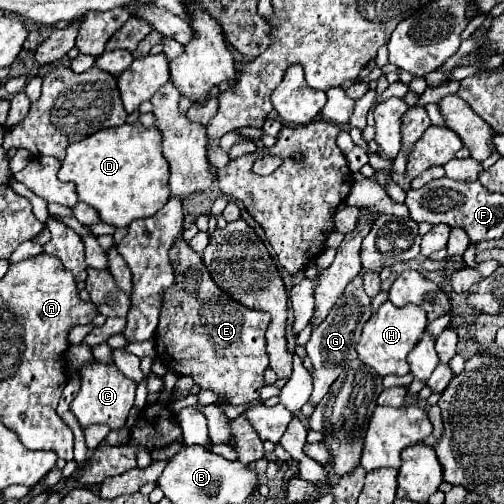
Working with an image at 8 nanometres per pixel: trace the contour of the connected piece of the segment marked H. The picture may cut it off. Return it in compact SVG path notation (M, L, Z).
M386 301L384 305L380 305L378 313L374 313L366 321L362 329L362 337L356 345L358 359L364 365L370 365L372 369L376 369L376 373L382 377L384 375L406 375L410 371L406 357L418 343L418 337L422 337L424 329L426 329L426 313L422 313L418 305L396 307L390 301Z

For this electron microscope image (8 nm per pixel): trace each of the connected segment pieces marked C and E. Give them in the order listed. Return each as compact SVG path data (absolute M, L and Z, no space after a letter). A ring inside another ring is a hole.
M98 361L86 363L80 373L82 373L82 389L72 401L70 411L76 415L82 429L92 425L108 425L110 431L120 431L126 425L130 409L134 407L136 383L124 377L124 373L118 373L114 365L106 365Z
M184 239L170 249L176 271L174 285L164 293L160 321L156 327L158 359L178 375L188 375L200 389L208 389L232 405L246 405L260 397L268 353L264 333L270 313L254 311L226 295L210 277L200 253L192 251Z

